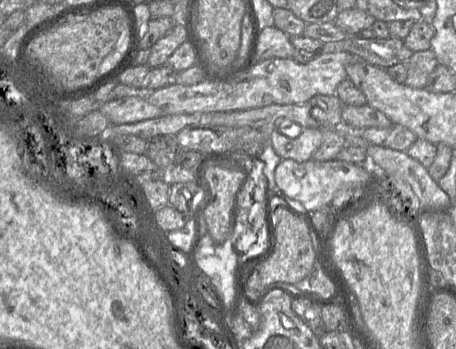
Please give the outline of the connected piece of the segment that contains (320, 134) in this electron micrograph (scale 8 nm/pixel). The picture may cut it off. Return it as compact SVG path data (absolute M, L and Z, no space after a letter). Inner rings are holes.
M303 128L297 138L289 138L276 129L270 135L270 142L282 159L306 162L324 141L325 131L320 128Z

